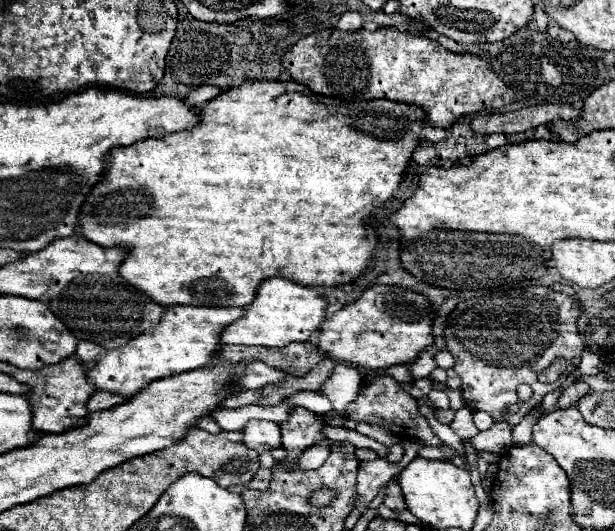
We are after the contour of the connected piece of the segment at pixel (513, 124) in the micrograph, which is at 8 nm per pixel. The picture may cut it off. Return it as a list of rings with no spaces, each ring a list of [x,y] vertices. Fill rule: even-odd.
[[[542,104],[534,108],[522,108],[506,114],[486,114],[472,120],[476,134],[516,134],[532,130],[540,124],[552,124],[554,120],[578,120],[580,110],[570,104]]]

